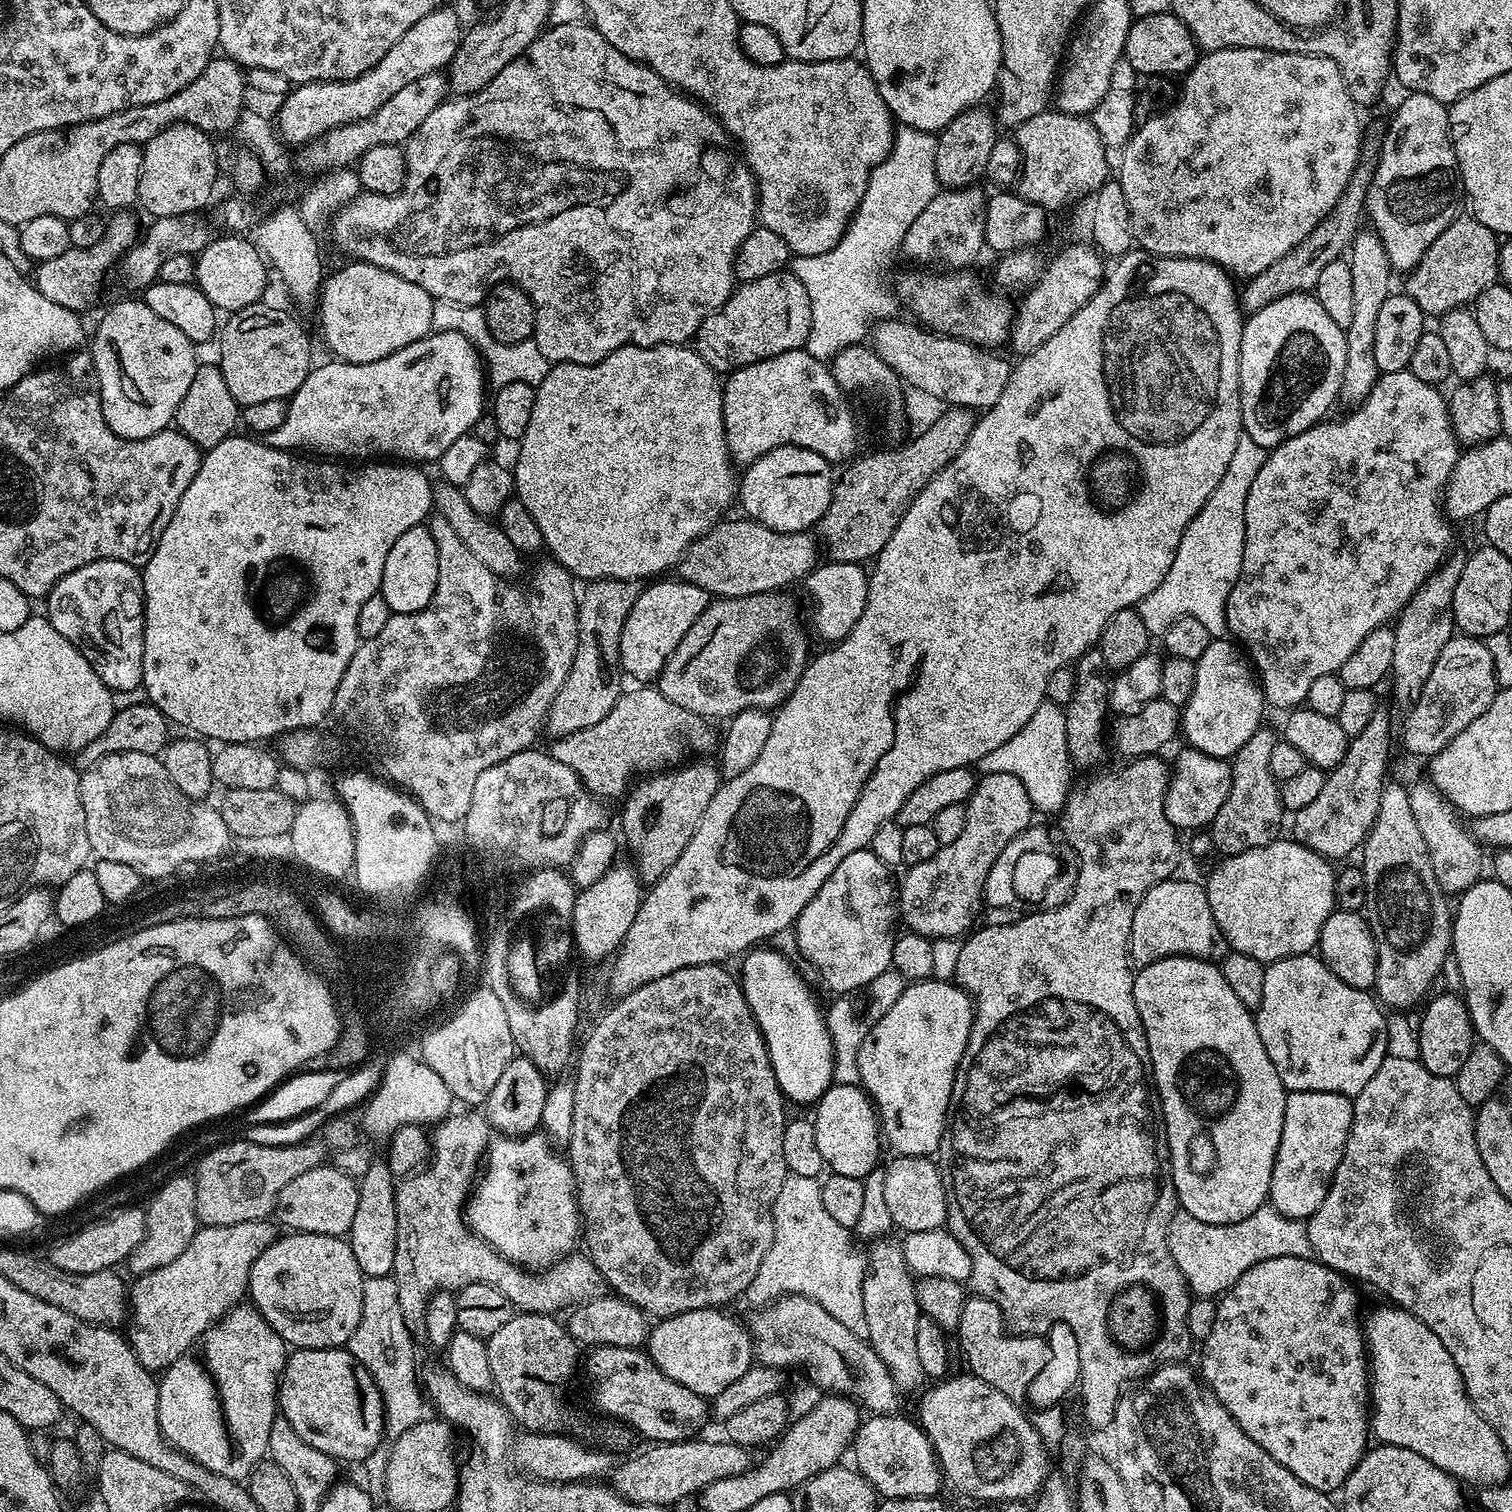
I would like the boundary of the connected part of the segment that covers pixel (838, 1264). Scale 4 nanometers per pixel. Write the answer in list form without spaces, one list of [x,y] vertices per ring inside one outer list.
[[[791,1174],[782,1182],[782,1190],[778,1190],[778,1198],[772,1207],[774,1242],[766,1258],[762,1258],[762,1266],[754,1282],[750,1282],[746,1296],[747,1299],[752,1299],[753,1305],[756,1306],[779,1300],[782,1296],[805,1296],[818,1302],[822,1310],[826,1310],[826,1314],[834,1314],[834,1318],[838,1318],[838,1322],[842,1322],[846,1330],[858,1334],[860,1340],[867,1340],[868,1331],[862,1306],[866,1256],[863,1251],[860,1253],[854,1245],[848,1244],[849,1229],[838,1226],[826,1206],[822,1206],[820,1186],[821,1181],[817,1178],[802,1178]]]

